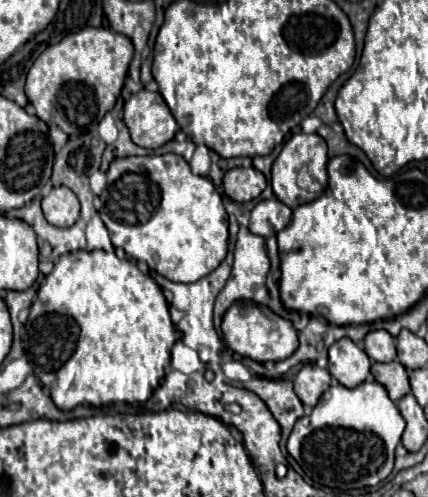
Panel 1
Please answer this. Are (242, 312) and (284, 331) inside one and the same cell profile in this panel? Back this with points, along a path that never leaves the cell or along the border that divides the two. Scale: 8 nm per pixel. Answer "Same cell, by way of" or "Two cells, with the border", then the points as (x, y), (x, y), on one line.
Same cell, by way of (283, 330)

